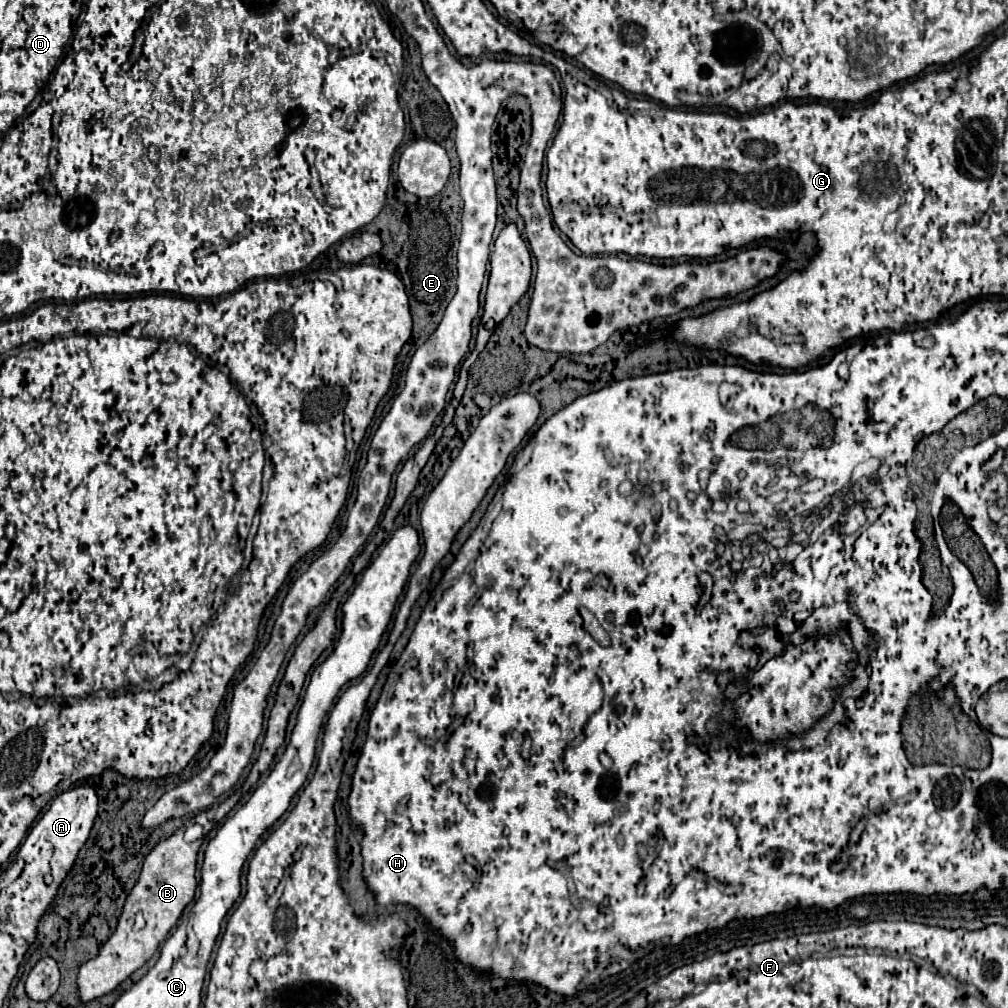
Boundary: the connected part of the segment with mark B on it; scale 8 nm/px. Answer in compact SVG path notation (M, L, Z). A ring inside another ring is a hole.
M178 829L170 837L156 843L156 847L146 855L140 871L140 879L126 897L114 935L110 935L110 939L100 945L94 959L80 965L76 987L82 1003L88 1003L92 999L98 999L114 991L124 979L128 979L136 969L140 969L154 955L158 945L166 939L168 931L176 925L184 907L194 899L194 891L196 891L194 873L196 873L196 855L200 845L202 841L186 843L182 839L182 829ZM136 911L144 913L148 925L140 931L132 931Z

